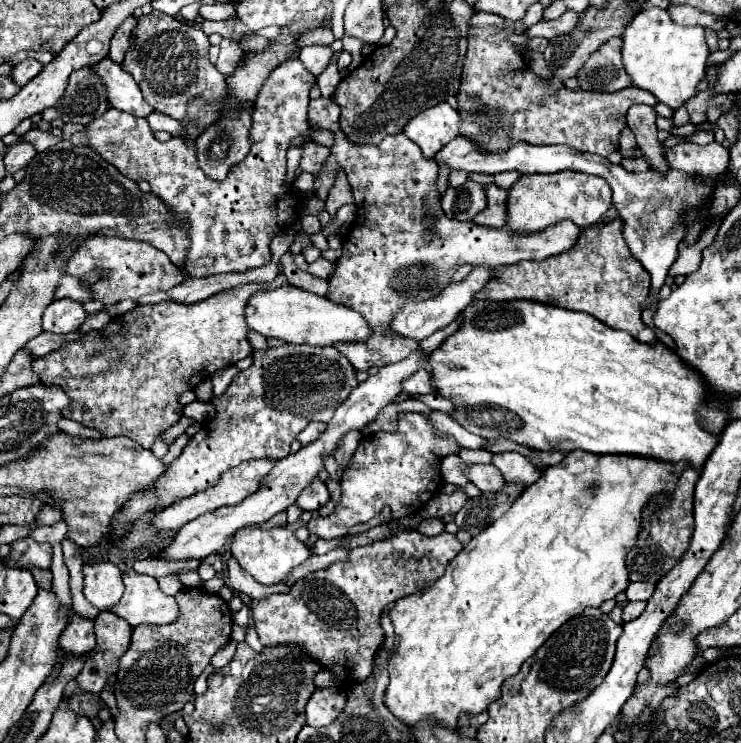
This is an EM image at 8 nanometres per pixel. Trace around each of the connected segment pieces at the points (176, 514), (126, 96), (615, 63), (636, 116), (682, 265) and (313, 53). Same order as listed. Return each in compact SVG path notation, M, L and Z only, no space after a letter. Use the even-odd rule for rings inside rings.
M260 458L260 460L246 460L244 464L238 464L238 466L230 468L228 472L224 472L224 474L220 476L220 480L216 482L216 486L210 486L210 488L206 488L206 490L202 490L202 492L196 492L196 494L192 494L192 496L188 496L188 498L182 498L182 500L170 504L168 508L164 508L164 510L156 516L156 520L154 520L156 528L174 530L174 532L176 532L176 530L182 528L186 522L198 518L198 516L202 516L202 514L206 514L206 512L214 512L214 510L224 508L224 506L236 506L236 504L240 504L244 498L248 498L250 494L254 494L254 492L260 488L262 480L272 472L274 464L276 464L276 460Z
M102 60L100 64L94 66L94 70L104 78L108 88L108 100L114 108L142 118L154 112L154 108L140 94L140 88L134 82L134 78L128 72L124 72L120 64L112 60Z
M614 36L606 44L602 44L588 58L584 68L580 68L576 78L582 90L594 90L594 92L618 92L632 86L632 80L622 64L620 36Z
M634 104L628 114L628 128L636 134L638 148L644 152L644 156L650 160L654 170L668 170L664 168L664 148L656 138L656 110L646 104Z
M708 232L708 236L704 236L704 240L700 240L700 244L694 244L694 246L686 246L684 242L680 242L678 258L672 264L672 268L670 268L670 276L678 276L678 274L686 276L686 274L694 272L700 266L702 250L712 244L714 236L716 236L716 232Z
M306 46L300 50L300 62L312 76L320 76L326 70L332 54L334 52L330 46Z

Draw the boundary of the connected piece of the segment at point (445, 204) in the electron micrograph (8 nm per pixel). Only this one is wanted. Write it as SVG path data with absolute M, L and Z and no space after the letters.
M468 180L458 188L448 188L442 196L442 210L452 220L472 220L480 210L484 210L486 196L478 182Z

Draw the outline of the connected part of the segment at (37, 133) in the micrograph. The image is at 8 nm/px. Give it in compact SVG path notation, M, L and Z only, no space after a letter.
M30 130L24 134L24 140L28 140L30 144L34 144L34 148L38 148L38 152L44 152L46 148L58 144L60 140L64 140L60 134L54 132L42 132L42 130Z

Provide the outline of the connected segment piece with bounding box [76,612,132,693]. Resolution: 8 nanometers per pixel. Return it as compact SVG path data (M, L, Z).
M100 612L94 618L94 632L98 646L86 658L76 682L82 690L100 693L106 684L113 685L118 658L130 644L130 624L112 612Z

